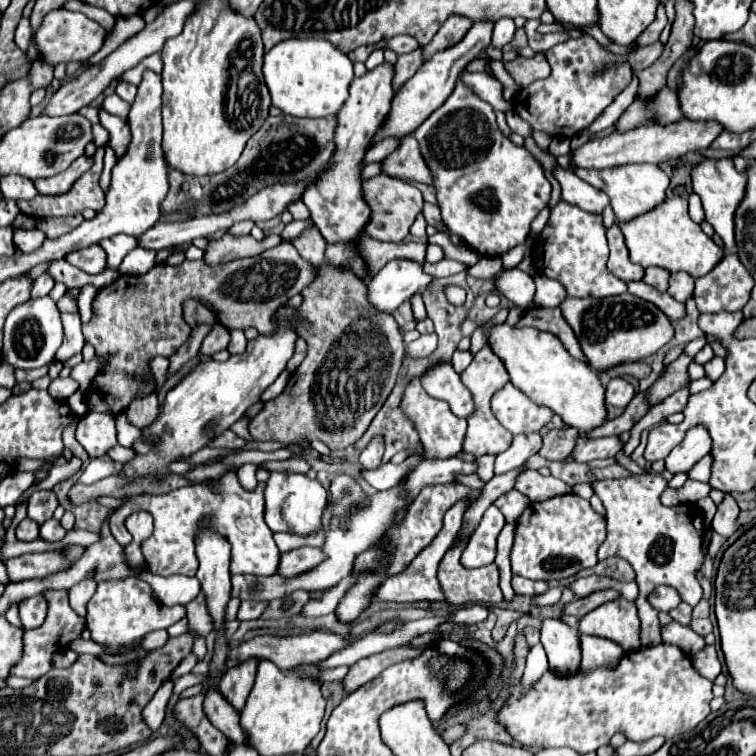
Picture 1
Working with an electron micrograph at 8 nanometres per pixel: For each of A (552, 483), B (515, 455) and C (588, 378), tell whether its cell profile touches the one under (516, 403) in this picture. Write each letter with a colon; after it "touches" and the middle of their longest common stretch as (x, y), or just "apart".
A: apart
B: touches (526, 432)
C: touches (529, 398)

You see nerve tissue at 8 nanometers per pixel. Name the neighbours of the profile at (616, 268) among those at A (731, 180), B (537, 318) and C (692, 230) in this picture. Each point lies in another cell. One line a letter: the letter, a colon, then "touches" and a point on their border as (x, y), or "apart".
A: apart
B: apart
C: touches (627, 247)

